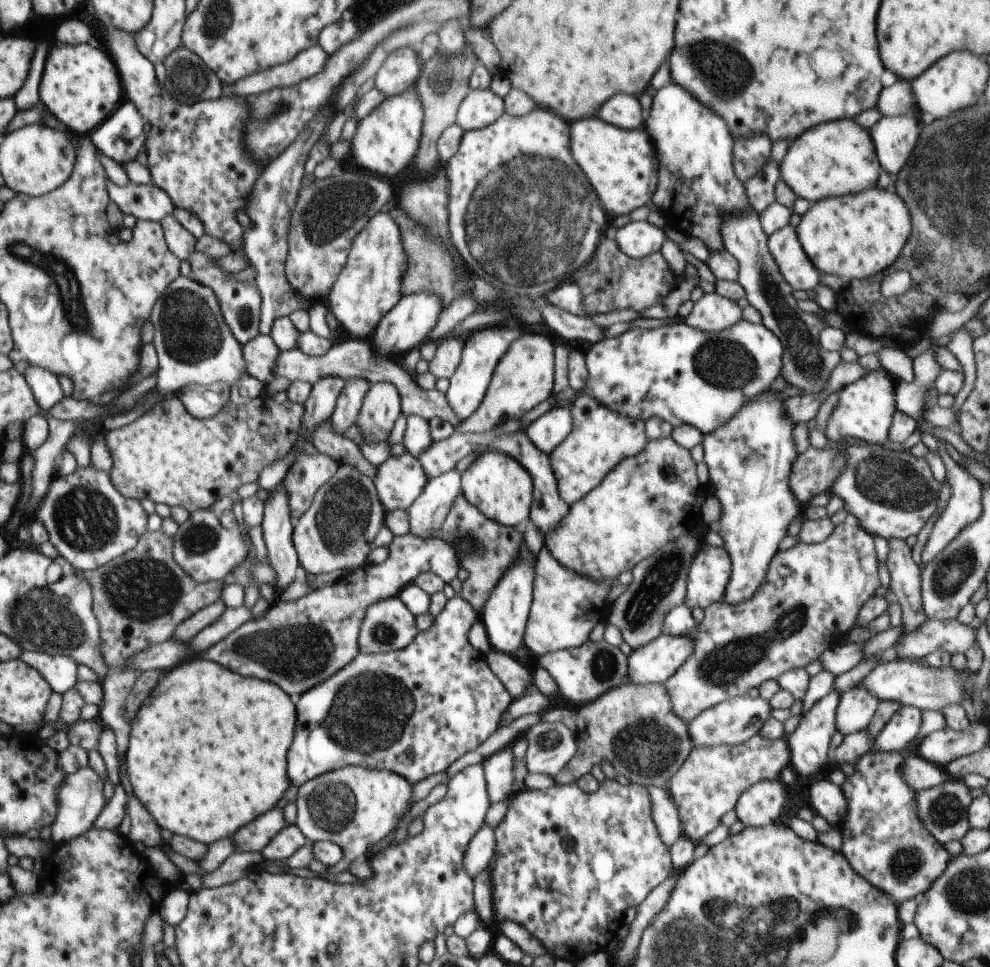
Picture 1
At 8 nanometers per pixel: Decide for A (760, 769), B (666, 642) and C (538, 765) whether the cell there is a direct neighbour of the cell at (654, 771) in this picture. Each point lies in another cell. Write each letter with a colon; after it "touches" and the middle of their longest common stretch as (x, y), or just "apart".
A: touches (678, 768)
B: touches (645, 683)
C: touches (570, 758)

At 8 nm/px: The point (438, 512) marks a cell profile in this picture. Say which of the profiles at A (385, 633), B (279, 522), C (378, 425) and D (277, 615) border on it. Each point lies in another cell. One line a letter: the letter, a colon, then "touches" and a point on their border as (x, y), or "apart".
A: apart
B: apart
C: apart
D: touches (422, 537)

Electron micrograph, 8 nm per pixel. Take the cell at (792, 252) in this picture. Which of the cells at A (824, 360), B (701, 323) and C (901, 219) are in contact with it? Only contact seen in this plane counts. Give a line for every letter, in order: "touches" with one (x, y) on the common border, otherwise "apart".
A: touches (777, 265)
B: apart
C: touches (805, 252)

